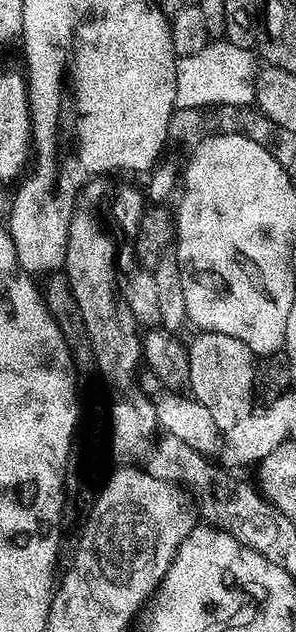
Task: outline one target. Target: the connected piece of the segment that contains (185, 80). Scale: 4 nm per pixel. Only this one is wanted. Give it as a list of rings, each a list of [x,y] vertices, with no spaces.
[[[227,40],[211,41],[204,50],[197,54],[182,56],[177,59],[176,70],[176,104],[177,109],[194,108],[200,110],[204,107],[217,107],[222,105],[236,105],[238,107],[247,107],[255,103],[255,82],[257,80],[258,63],[255,53],[249,49],[240,46],[233,46]]]

